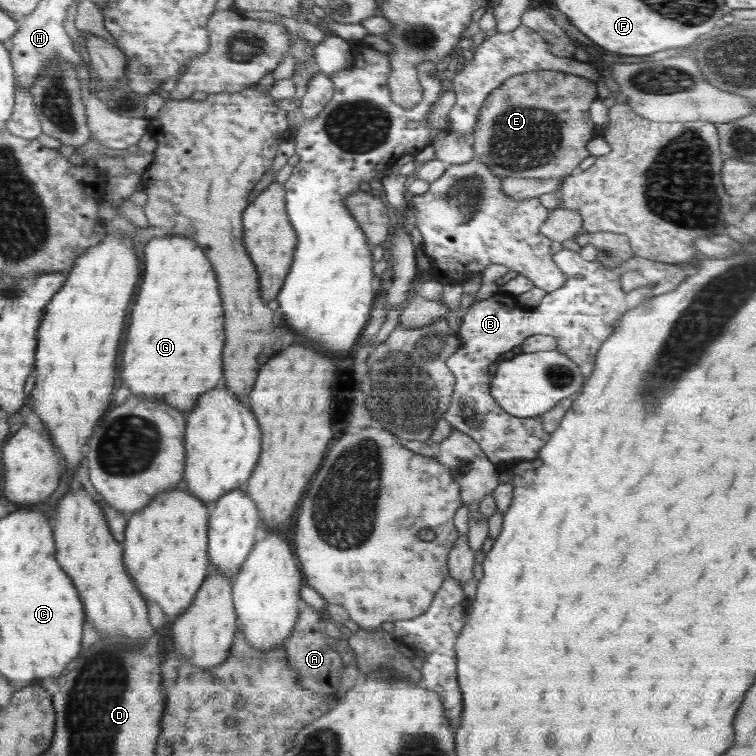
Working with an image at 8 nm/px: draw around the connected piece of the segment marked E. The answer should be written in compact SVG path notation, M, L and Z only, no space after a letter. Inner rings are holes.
M554 69L517 74L516 76L506 79L506 81L502 82L500 87L494 89L494 92L486 97L486 101L482 103L482 109L480 109L480 113L478 113L478 121L476 121L476 127L474 127L474 134L472 136L473 152L475 153L476 158L483 164L486 164L486 167L494 175L497 175L502 179L528 178L528 172L534 170L534 168L546 168L548 172L544 172L544 176L558 176L558 178L560 178L560 176L566 178L570 176L570 174L575 173L578 171L581 162L586 159L587 156L590 156L586 144L588 144L592 138L596 137L595 124L592 122L589 112L592 101L598 98L595 82L596 81L575 74L554 71Z

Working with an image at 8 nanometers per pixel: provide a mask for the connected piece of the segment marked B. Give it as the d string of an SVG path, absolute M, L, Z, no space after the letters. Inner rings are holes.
M562 249L552 255L553 261L566 275L566 282L557 290L547 293L538 306L509 308L493 297L470 305L459 324L454 325L459 336L460 347L447 360L447 367L455 376L453 393L448 410L443 414L452 430L458 430L472 437L496 468L511 468L516 462L531 461L548 442L550 435L542 428L542 417L518 418L502 410L491 395L491 384L487 382L488 366L496 362L501 354L510 352L530 336L548 335L557 340L558 352L564 353L577 365L593 364L597 350L606 338L616 330L618 320L634 306L674 291L686 278L691 266L656 262L634 255L622 265L608 269L598 261L588 262L576 251ZM658 266L664 276L656 286L642 286L632 292L621 288L620 275L634 268Z

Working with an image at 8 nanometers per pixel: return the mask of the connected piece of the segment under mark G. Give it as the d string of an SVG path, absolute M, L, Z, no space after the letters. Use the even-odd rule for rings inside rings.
M184 236L154 237L144 246L144 270L140 291L130 312L130 324L122 348L120 380L134 396L148 396L168 402L176 410L187 414L196 406L198 398L214 390L222 380L222 346L224 346L224 314L219 296L218 280L210 260L202 248Z

